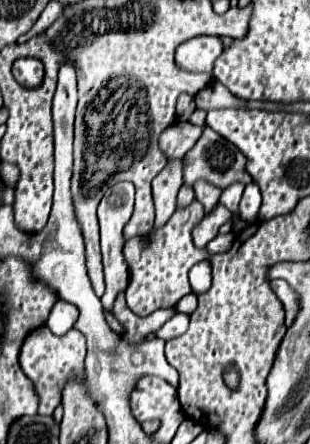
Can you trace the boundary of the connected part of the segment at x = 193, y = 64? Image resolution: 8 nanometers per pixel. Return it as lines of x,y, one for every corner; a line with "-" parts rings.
197,36
177,48
175,60
187,72
211,72
213,62
221,56
223,42
215,36

